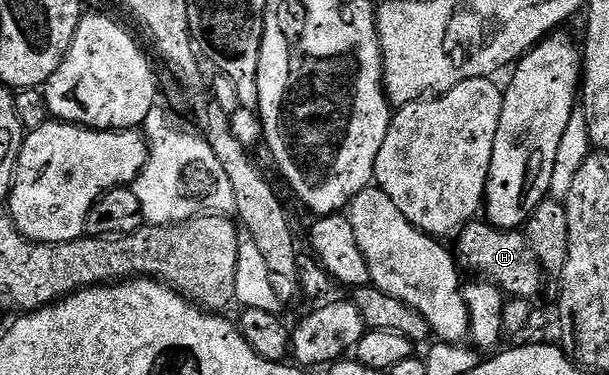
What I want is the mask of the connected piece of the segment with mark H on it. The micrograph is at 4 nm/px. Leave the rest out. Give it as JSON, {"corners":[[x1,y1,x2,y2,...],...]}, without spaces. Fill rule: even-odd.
{"corners":[[474,219,456,234,455,242,456,241,456,260,460,262,466,270,469,268,471,272,477,273,473,275,497,286,503,294,513,299,521,298,524,301,532,302,540,293,543,279,545,279,545,272,538,259,537,253,533,251,529,238,524,232,515,229,497,229,494,225,490,225,484,220]]}

